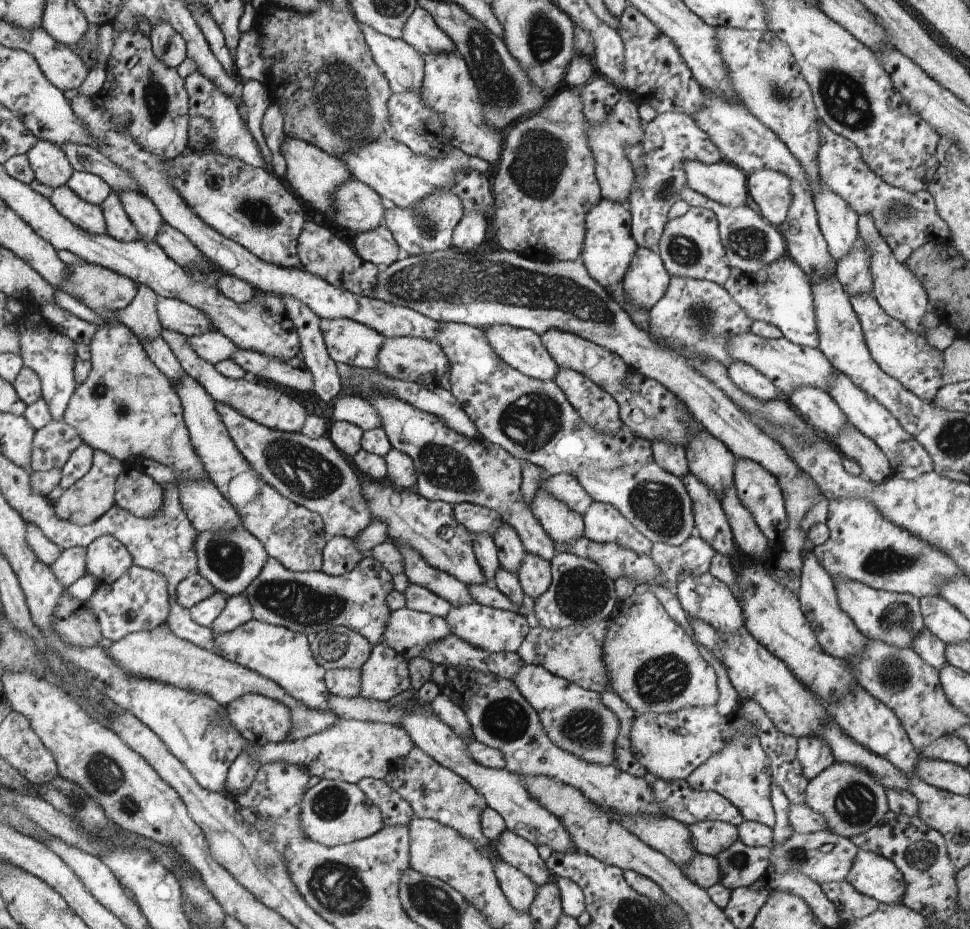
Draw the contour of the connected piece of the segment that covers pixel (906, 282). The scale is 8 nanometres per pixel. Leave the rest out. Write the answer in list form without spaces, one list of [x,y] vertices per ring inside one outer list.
[[[859,216],[859,238],[865,243],[864,246],[872,252],[870,254],[870,272],[873,279],[873,298],[878,302],[878,305],[892,318],[900,320],[910,331],[920,332],[920,320],[926,312],[930,311],[928,296],[922,282],[916,278],[916,274],[907,268],[905,263],[899,262],[894,256],[894,252],[890,250],[884,238],[878,233],[872,216]]]

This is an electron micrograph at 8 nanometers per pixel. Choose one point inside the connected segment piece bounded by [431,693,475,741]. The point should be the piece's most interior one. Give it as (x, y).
(444, 709)

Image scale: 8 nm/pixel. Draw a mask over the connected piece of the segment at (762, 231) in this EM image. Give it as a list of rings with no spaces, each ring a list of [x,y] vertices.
[[[684,186],[678,196],[689,207],[703,207],[716,214],[722,245],[730,267],[735,273],[754,276],[756,272],[760,272],[762,268],[770,266],[776,260],[780,260],[780,256],[787,254],[786,242],[780,228],[766,221],[753,205],[729,208],[691,190],[688,186]]]

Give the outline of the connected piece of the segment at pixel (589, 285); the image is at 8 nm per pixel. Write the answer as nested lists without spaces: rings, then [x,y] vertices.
[[[454,247],[448,250],[437,251],[433,254],[424,254],[420,256],[403,255],[397,262],[390,267],[383,268],[379,273],[379,279],[376,280],[375,292],[372,297],[378,300],[384,300],[388,304],[414,309],[430,317],[431,320],[438,324],[439,322],[452,322],[470,325],[468,320],[458,320],[454,318],[454,310],[476,310],[476,304],[486,306],[486,310],[494,310],[496,318],[494,320],[472,320],[472,327],[482,329],[486,322],[502,322],[502,325],[512,326],[514,328],[530,329],[542,336],[551,330],[562,330],[570,332],[576,336],[604,347],[610,352],[620,356],[620,359],[630,368],[633,373],[660,382],[665,388],[668,388],[684,405],[711,436],[720,440],[737,459],[749,459],[760,464],[765,470],[768,470],[777,480],[781,487],[786,514],[788,514],[788,528],[784,532],[784,540],[777,546],[776,565],[782,568],[784,572],[792,572],[798,576],[803,568],[801,551],[804,547],[804,532],[800,528],[800,522],[808,514],[808,510],[818,503],[818,494],[820,488],[814,484],[810,476],[806,475],[788,458],[784,448],[772,440],[771,436],[764,434],[752,420],[748,420],[746,414],[716,386],[706,376],[702,376],[692,364],[686,360],[685,356],[658,344],[655,339],[639,328],[631,320],[630,314],[626,309],[603,288],[591,274],[587,272],[587,266],[579,258],[574,261],[556,260],[536,260],[535,257],[522,256],[518,252],[510,252],[500,248],[500,252],[490,252],[490,250],[478,250],[478,252],[464,253]]]

